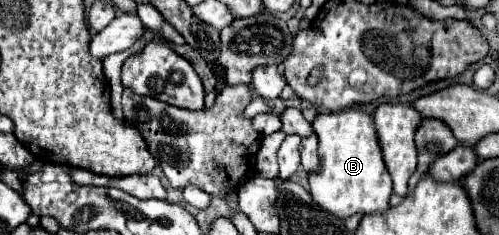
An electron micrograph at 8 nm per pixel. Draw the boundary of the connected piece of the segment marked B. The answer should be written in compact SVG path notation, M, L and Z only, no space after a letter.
M346 109L338 113L319 113L312 121L318 133L320 145L320 171L308 173L308 185L312 199L330 215L338 219L348 219L356 213L360 215L380 215L390 209L392 181L386 173L382 153L378 151L378 141L372 125L372 115L358 109Z

